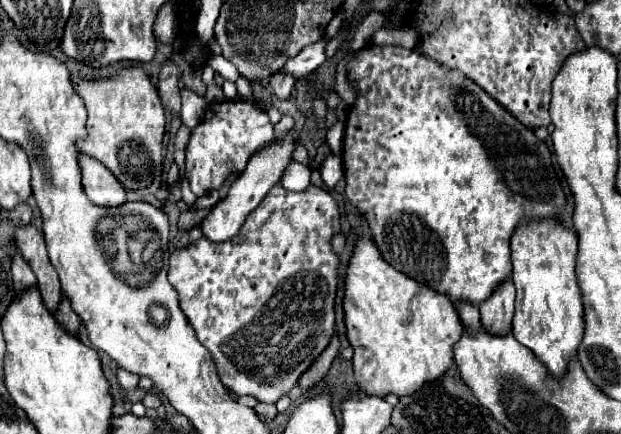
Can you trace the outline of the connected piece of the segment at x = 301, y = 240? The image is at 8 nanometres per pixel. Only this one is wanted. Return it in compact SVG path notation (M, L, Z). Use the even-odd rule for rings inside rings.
M276 185L270 189L270 193L262 199L262 203L248 215L244 221L240 233L224 243L212 243L204 237L196 241L194 245L188 245L180 251L174 251L170 255L170 269L168 269L168 281L178 291L180 297L180 309L188 317L190 325L196 331L198 341L212 353L214 363L218 365L218 375L224 383L224 387L232 393L240 395L252 395L260 403L276 403L280 397L288 395L290 389L298 383L300 375L308 371L308 367L314 363L314 359L328 347L332 335L334 335L334 297L338 287L338 257L332 251L332 237L340 233L340 213L336 201L330 197L328 191L310 185L306 191L286 191L282 185Z

